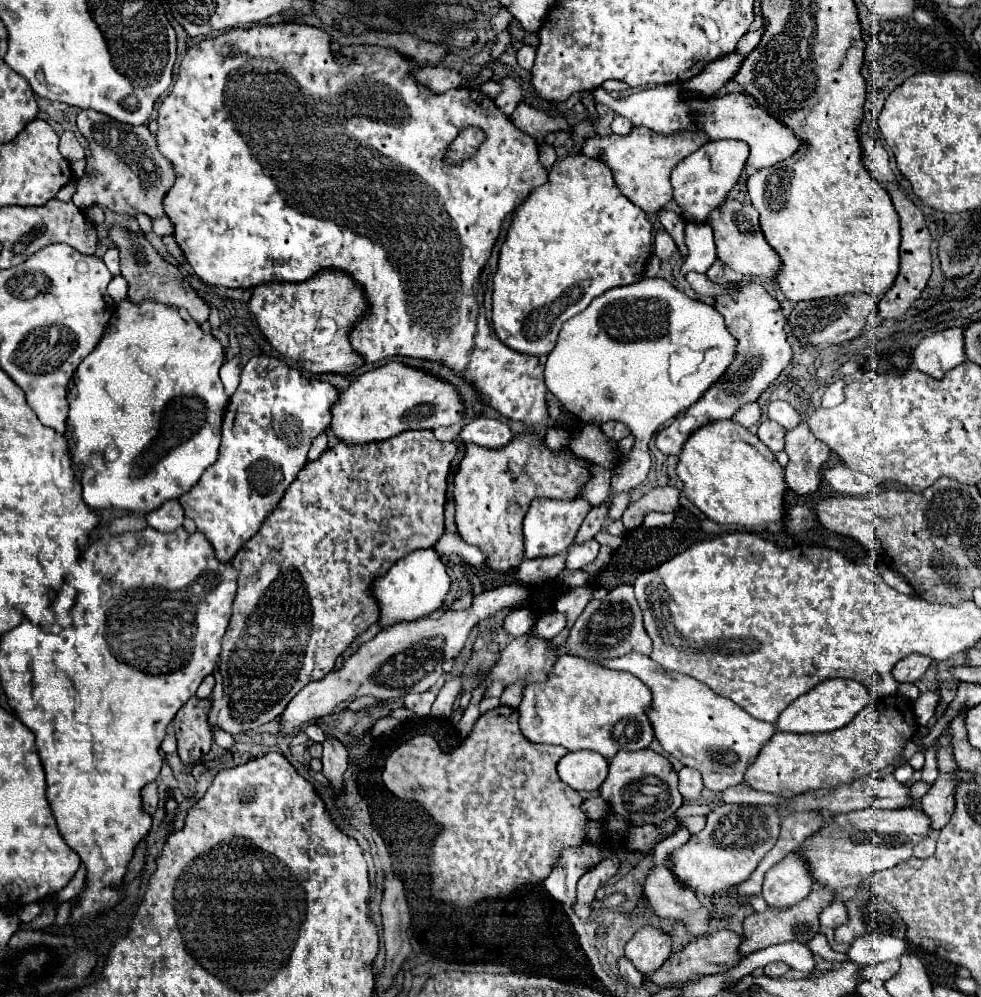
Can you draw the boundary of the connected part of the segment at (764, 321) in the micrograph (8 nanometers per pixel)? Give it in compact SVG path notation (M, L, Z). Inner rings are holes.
M715 260L705 274L711 282L719 286L729 286L729 284L735 286L735 292L715 296L715 308L725 318L725 326L731 332L731 336L737 340L735 358L733 358L733 364L729 364L729 368L725 370L725 376L721 376L721 380L717 380L717 384L713 384L713 388L709 388L709 392L705 392L705 396L701 396L701 400L693 404L693 408L687 408L685 412L681 412L667 428L659 432L657 448L667 456L679 454L685 444L685 438L689 438L689 434L693 434L701 426L717 420L729 420L743 404L757 402L761 394L779 378L779 374L787 368L787 364L793 358L793 352L785 334L787 318L775 296L771 296L757 282L725 280L721 260Z

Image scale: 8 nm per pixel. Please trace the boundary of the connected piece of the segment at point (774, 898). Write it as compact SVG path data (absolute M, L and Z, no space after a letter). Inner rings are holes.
M793 852L765 874L761 896L773 908L789 908L801 902L813 890L813 886L815 882L809 866L797 852Z

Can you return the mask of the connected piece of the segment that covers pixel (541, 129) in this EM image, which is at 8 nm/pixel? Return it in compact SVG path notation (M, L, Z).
M519 102L519 106L517 106L517 110L513 112L511 120L515 122L515 126L517 126L519 130L529 132L531 136L535 136L535 140L537 140L539 144L543 144L543 136L545 136L547 132L555 132L555 130L559 130L561 126L563 127L562 129L565 130L572 130L573 128L565 118L558 116L551 118L551 116L547 116L545 112L541 112L541 110L537 110L537 108L529 106L527 102Z

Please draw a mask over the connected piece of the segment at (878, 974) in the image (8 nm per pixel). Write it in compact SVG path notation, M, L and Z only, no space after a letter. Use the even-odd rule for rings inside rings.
M889 960L889 962L881 962L881 964L873 964L873 966L865 966L861 970L861 976L865 980L889 980L895 972L899 970L899 960Z

